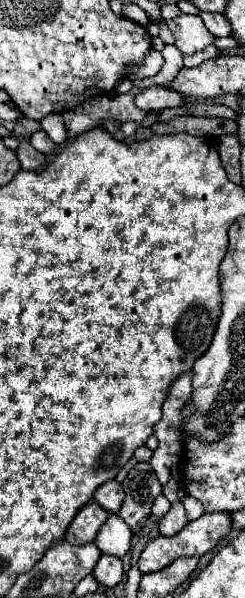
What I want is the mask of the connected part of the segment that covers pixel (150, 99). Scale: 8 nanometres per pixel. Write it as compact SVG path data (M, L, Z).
M154 85L146 91L142 91L136 99L134 99L136 107L144 109L144 111L160 111L164 107L184 107L186 101L180 93L166 89L162 85Z

